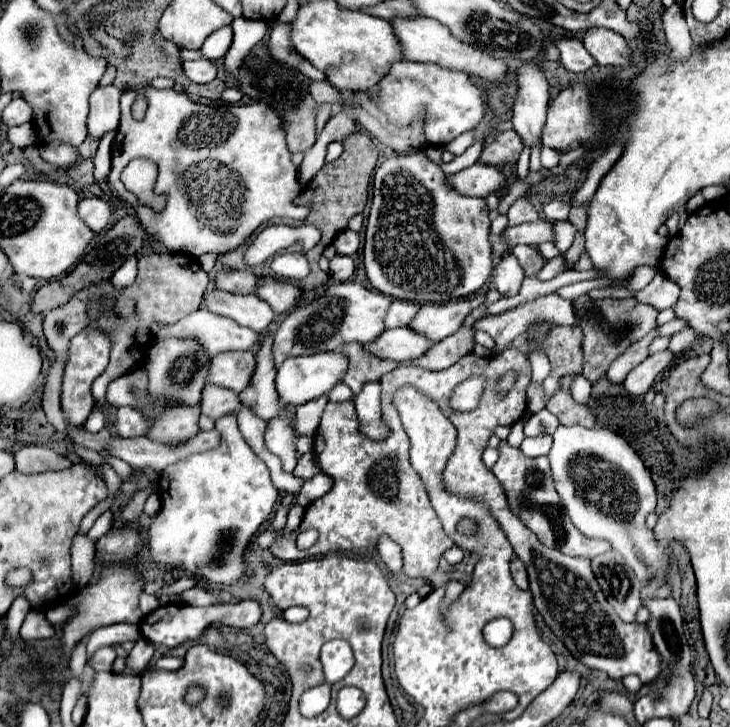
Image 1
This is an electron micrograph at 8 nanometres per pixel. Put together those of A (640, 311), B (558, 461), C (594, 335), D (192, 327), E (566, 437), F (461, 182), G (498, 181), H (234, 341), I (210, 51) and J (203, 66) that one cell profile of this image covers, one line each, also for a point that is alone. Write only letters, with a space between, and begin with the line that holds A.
A C
B E
D H
F G
I
J

